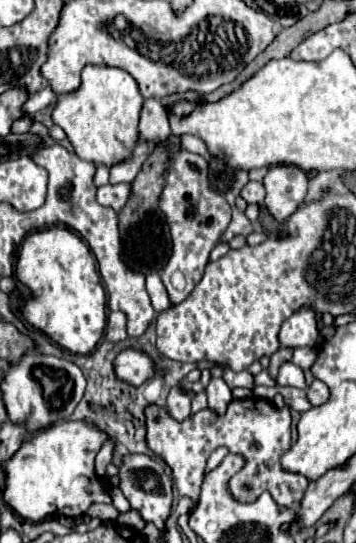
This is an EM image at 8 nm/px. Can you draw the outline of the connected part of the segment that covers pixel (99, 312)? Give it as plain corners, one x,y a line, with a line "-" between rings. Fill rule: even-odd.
45,229
31,233
19,253
17,259
17,279
31,291
31,295
25,299
21,315
23,319
33,325
35,329
49,335
59,347
85,355
95,349
99,339
103,337
105,329
105,289
101,287
101,279
95,267
95,257
87,249
87,245
69,229

